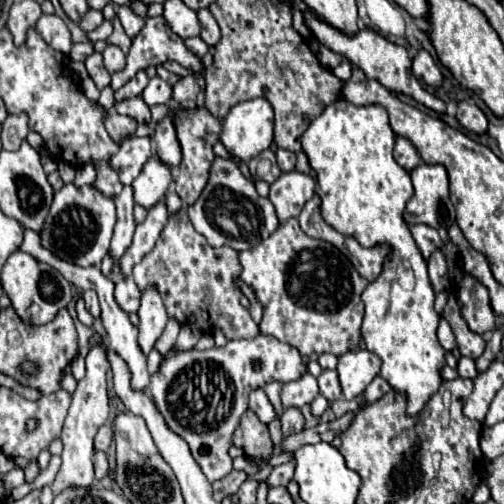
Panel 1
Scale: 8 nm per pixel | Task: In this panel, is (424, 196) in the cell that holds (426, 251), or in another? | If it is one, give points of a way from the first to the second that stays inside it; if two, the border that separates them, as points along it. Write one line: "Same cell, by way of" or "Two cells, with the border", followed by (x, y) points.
Two cells, with the border (411, 226), (415, 224), (426, 224), (426, 227), (435, 228), (435, 230), (438, 230), (440, 232), (440, 235), (443, 236)

